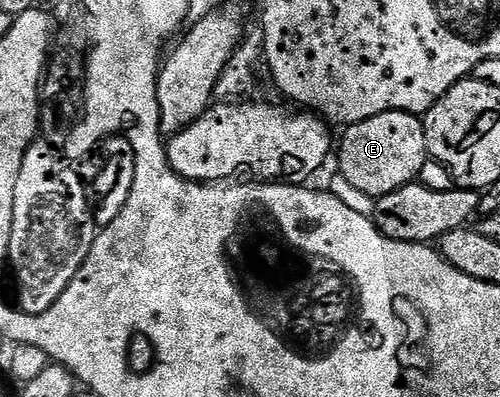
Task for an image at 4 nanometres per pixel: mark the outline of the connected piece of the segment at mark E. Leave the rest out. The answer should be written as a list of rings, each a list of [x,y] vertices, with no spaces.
[[[406,111],[379,113],[367,121],[344,128],[342,135],[345,136],[339,139],[339,151],[341,147],[340,174],[347,181],[351,181],[351,185],[355,185],[355,189],[374,197],[380,197],[407,186],[420,176],[427,152],[425,150],[425,124],[418,116],[408,115]]]

